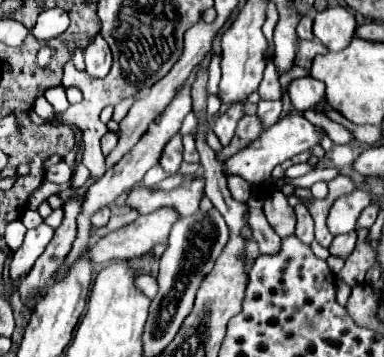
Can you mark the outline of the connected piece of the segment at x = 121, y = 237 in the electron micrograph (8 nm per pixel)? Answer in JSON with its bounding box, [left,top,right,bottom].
[87,209,177,265]

